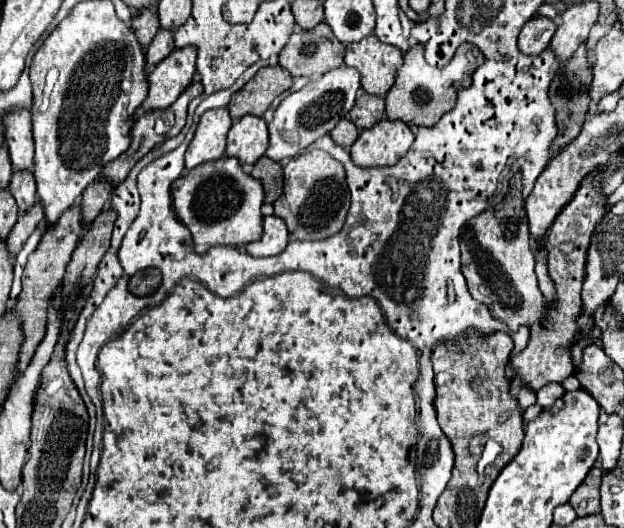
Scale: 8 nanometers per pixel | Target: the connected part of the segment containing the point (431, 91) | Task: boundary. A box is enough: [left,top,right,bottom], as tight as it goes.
[386,45,476,127]

